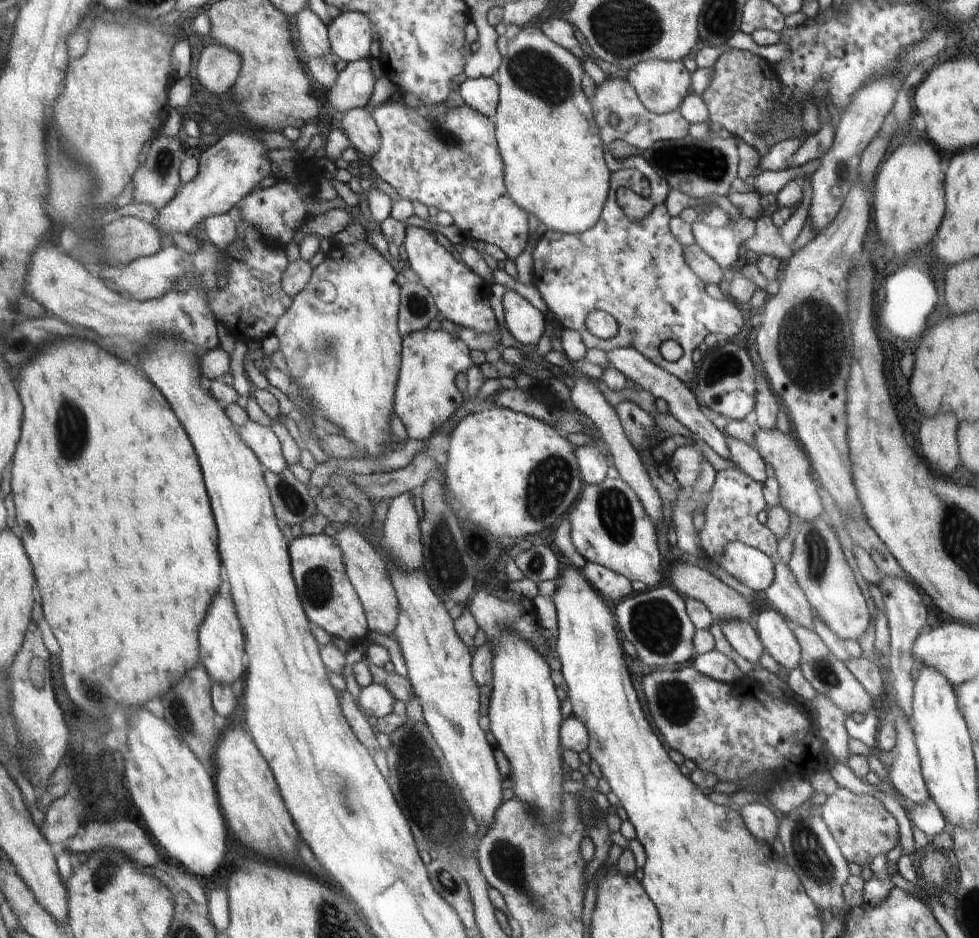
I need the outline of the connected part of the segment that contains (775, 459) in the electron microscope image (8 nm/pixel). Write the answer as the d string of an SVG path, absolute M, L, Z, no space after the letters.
M756 427L753 444L759 452L760 458L766 464L772 465L775 477L779 482L779 502L787 512L799 514L802 521L813 521L813 518L820 517L824 514L820 496L816 490L816 482L812 480L810 472L810 460L795 440L792 440L788 434L779 431L776 427L763 429Z

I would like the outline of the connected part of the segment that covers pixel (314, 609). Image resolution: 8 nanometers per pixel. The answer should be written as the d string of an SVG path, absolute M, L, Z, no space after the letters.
M326 533L317 535L301 535L290 543L290 554L294 554L294 578L298 578L298 590L302 590L302 598L306 598L306 610L310 610L310 622L324 628L331 637L338 637L347 643L356 643L368 634L364 611L360 596L350 582L348 571L345 569L345 555L334 537L328 538Z

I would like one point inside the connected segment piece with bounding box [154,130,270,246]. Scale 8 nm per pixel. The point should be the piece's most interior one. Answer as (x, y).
(230, 170)

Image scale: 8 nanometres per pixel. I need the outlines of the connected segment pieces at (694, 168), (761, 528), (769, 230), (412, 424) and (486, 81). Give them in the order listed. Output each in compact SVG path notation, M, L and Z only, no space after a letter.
M689 134L681 139L658 141L650 145L643 153L645 159L659 177L671 186L672 190L681 190L691 197L700 198L708 203L715 197L723 197L737 175L738 157L737 139L722 139L711 134L706 139L695 139Z
M728 468L717 472L706 508L705 523L699 532L699 537L706 556L716 565L724 556L725 546L729 542L743 542L770 557L776 554L776 535L769 527L758 521L758 514L766 509L762 486L760 482L750 478L750 475L744 474L738 468Z
M761 216L755 221L755 232L741 242L744 250L752 250L760 255L770 255L786 262L793 254L790 244L785 244L778 234L778 227L772 217Z
M429 328L422 329L403 336L406 338L406 354L402 354L402 370L400 380L397 382L396 390L396 409L394 414L402 421L406 427L408 438L414 440L430 439L445 422L460 409L464 396L460 392L460 388L456 386L456 378L462 376L466 380L466 390L474 399L481 386L485 384L484 376L480 372L480 368L473 361L472 350L469 346L462 342L461 338L455 339L450 333L444 329L432 330Z
M492 77L466 78L457 91L466 105L486 115L490 120L494 118L500 104L500 86Z

